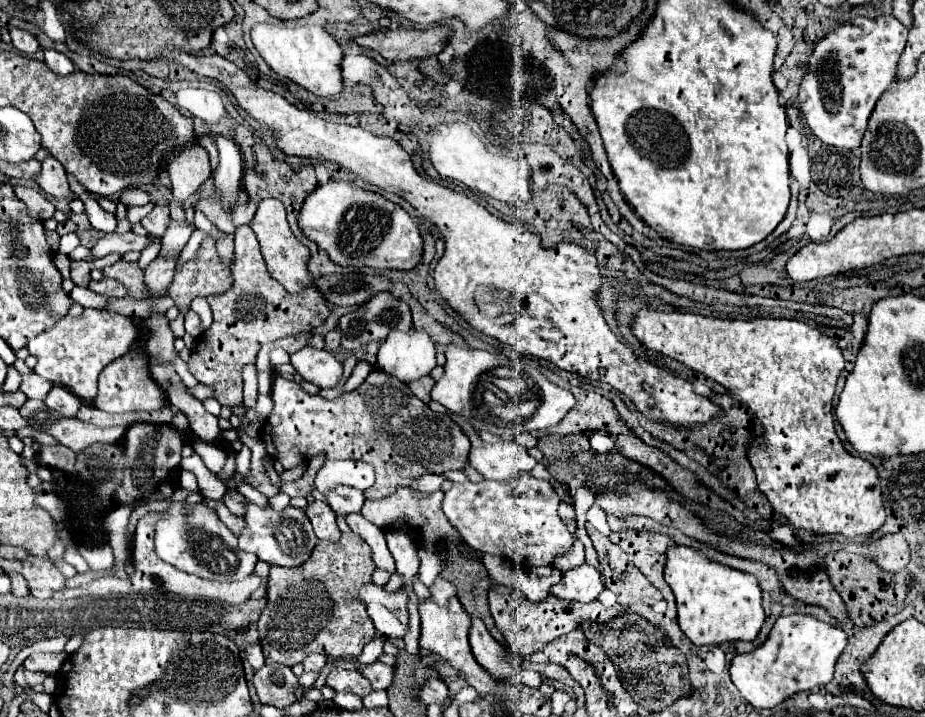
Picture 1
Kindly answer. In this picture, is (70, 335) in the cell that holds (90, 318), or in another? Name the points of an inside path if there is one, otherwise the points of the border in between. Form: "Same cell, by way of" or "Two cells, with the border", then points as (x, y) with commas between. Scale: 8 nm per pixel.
Same cell, by way of (79, 325)

